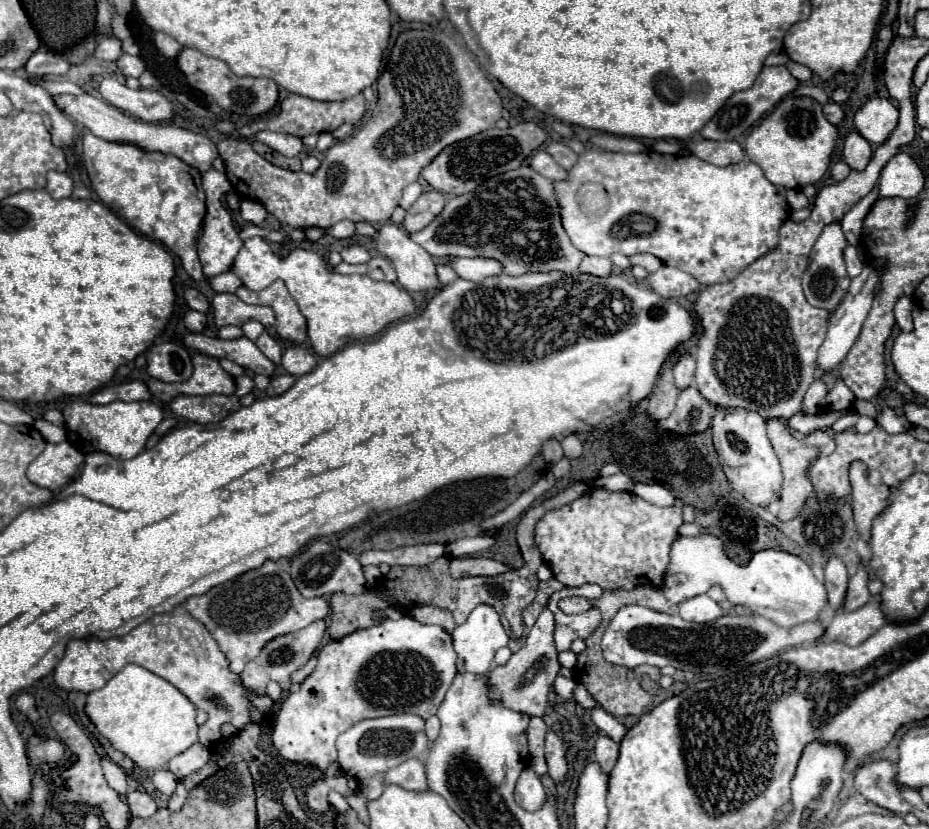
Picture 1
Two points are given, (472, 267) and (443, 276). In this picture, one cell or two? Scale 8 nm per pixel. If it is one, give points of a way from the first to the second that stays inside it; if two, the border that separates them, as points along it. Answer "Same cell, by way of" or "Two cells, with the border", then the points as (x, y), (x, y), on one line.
Two cells, with the border (448, 261), (449, 265), (458, 273), (459, 277)

